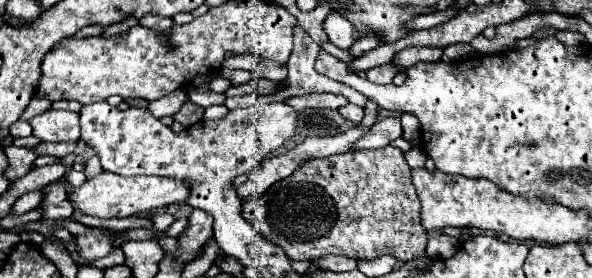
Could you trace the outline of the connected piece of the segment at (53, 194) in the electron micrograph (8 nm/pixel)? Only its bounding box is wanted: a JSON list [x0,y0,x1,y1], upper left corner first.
[41,182,73,220]

